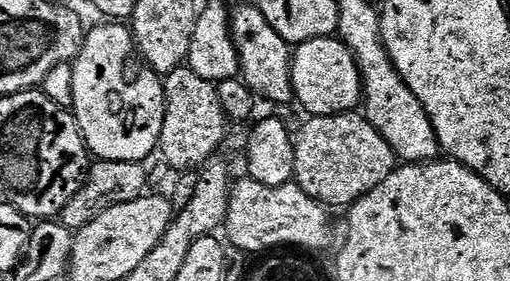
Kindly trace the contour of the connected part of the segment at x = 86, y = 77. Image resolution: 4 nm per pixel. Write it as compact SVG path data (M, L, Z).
M102 21L99 27L90 27L82 43L80 53L73 59L72 110L74 119L86 142L91 156L108 161L132 161L141 163L155 154L158 138L164 129L166 112L166 89L157 71L139 66L139 71L130 68L130 58L135 58L134 32L125 22Z

